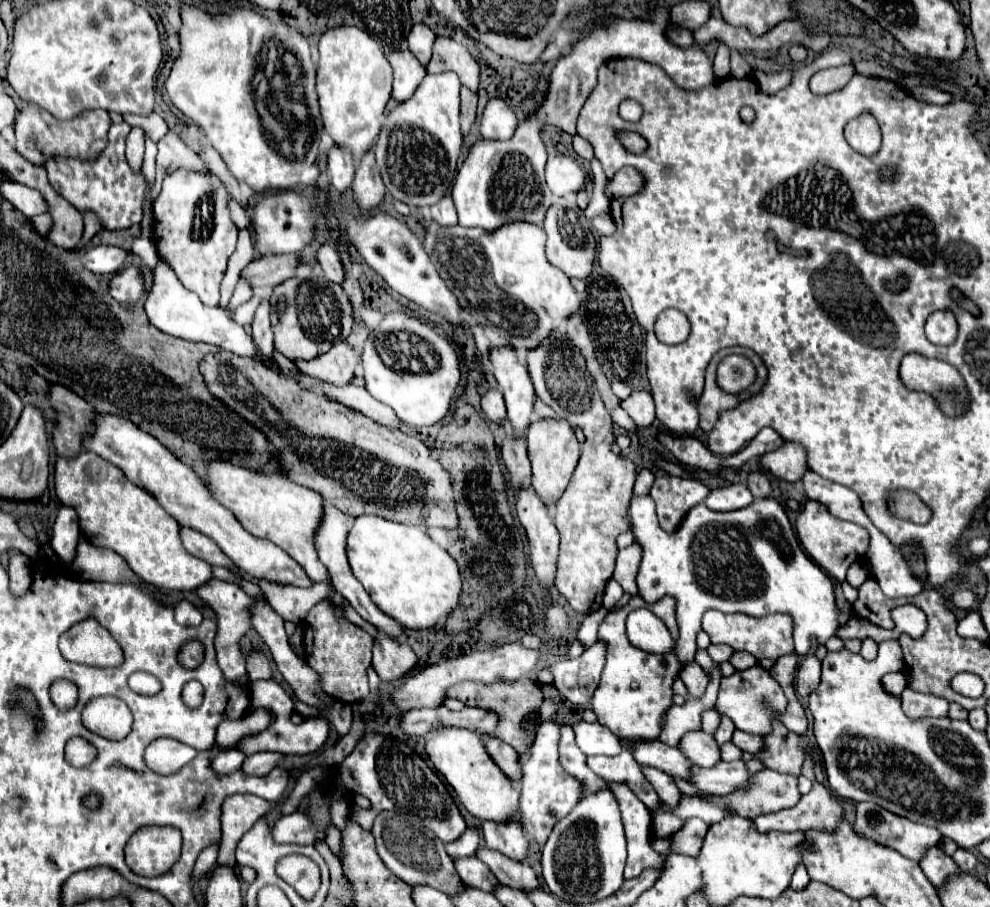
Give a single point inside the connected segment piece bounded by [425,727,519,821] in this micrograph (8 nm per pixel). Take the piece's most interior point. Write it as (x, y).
(458, 754)

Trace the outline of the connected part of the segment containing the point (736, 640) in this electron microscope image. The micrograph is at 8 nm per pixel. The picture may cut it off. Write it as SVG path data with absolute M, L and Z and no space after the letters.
M707 611L703 617L703 631L711 637L711 643L725 643L733 649L749 651L755 659L773 659L777 661L783 655L793 655L793 639L791 639L791 617L789 615L767 615L763 619L755 619L749 615L725 615L719 611Z

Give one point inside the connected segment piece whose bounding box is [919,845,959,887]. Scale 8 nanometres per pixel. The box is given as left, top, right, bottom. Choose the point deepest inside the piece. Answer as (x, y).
(936, 865)

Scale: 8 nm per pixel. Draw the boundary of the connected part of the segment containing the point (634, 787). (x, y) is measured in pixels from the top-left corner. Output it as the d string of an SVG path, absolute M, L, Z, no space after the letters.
M623 749L619 757L587 757L587 765L591 767L591 771L595 771L599 777L607 781L625 783L645 805L659 805L655 789L643 779L639 763L631 755L627 755L627 749Z

